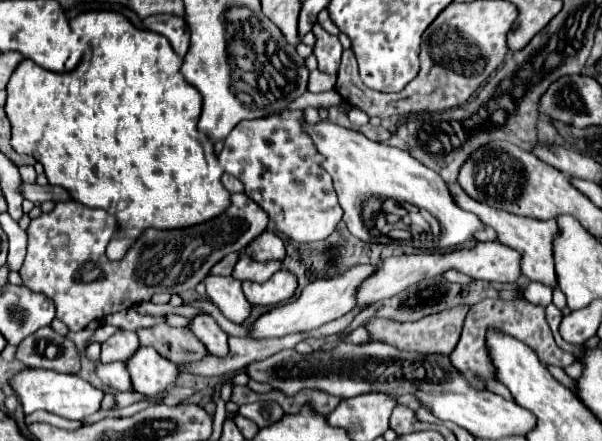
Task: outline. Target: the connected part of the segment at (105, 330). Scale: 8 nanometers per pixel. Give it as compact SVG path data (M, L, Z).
M102 325L102 327L98 327L94 333L92 333L92 337L88 339L88 345L90 343L104 343L112 333L116 333L118 329L116 327L110 327L110 325Z

